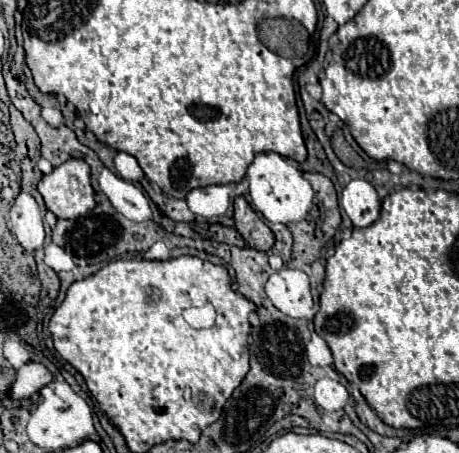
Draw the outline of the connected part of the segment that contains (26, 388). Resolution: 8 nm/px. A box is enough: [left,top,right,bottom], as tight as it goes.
[17,362,53,400]

